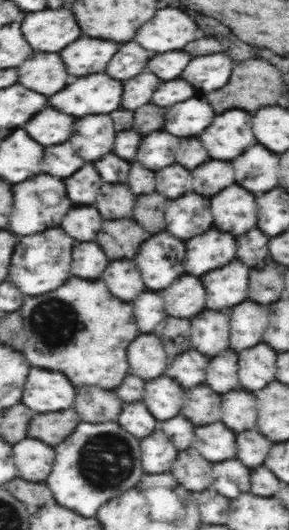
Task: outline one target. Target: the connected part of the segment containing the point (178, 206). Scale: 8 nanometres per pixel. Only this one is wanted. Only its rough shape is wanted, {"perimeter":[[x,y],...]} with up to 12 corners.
{"perimeter":[[197,193],[165,209],[167,232],[179,239],[213,225],[211,203]]}

